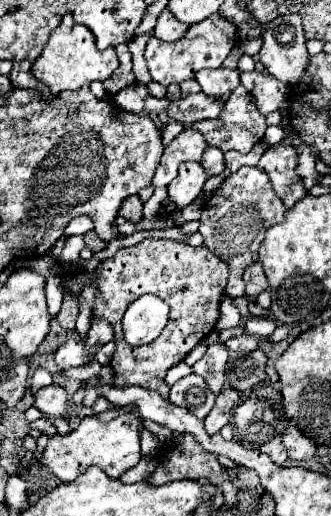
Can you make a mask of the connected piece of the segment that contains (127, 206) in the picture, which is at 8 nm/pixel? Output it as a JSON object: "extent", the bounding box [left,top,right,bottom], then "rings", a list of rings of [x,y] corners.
{"extent":[120,195,144,223],"rings":[[[138,195],[128,197],[128,199],[122,203],[120,215],[122,215],[122,217],[126,217],[128,221],[132,221],[132,223],[142,221],[142,217],[144,217],[144,215],[142,215],[142,201],[140,201],[140,197],[138,197]]]}

